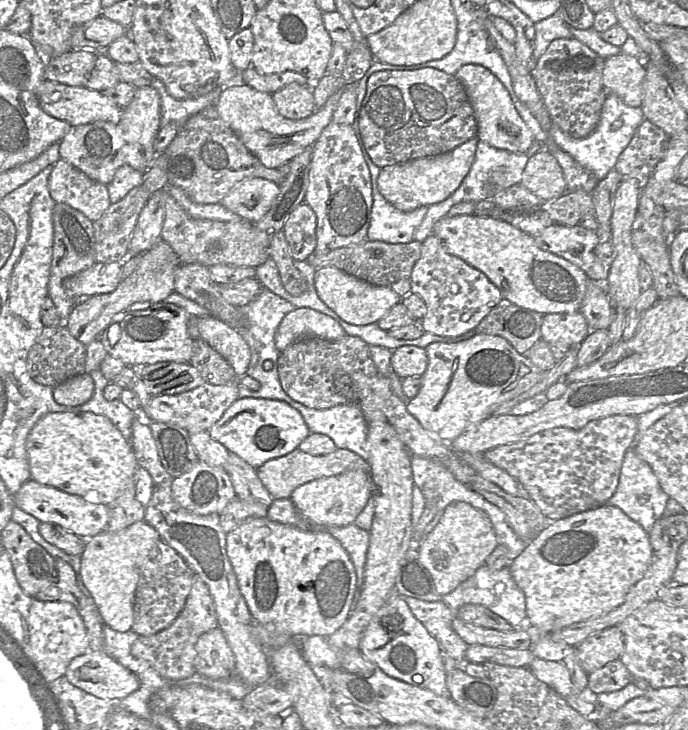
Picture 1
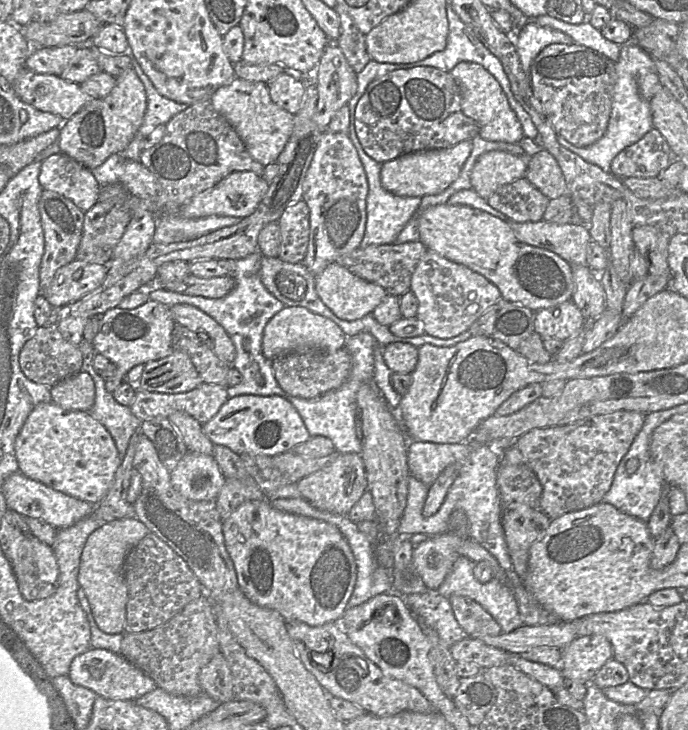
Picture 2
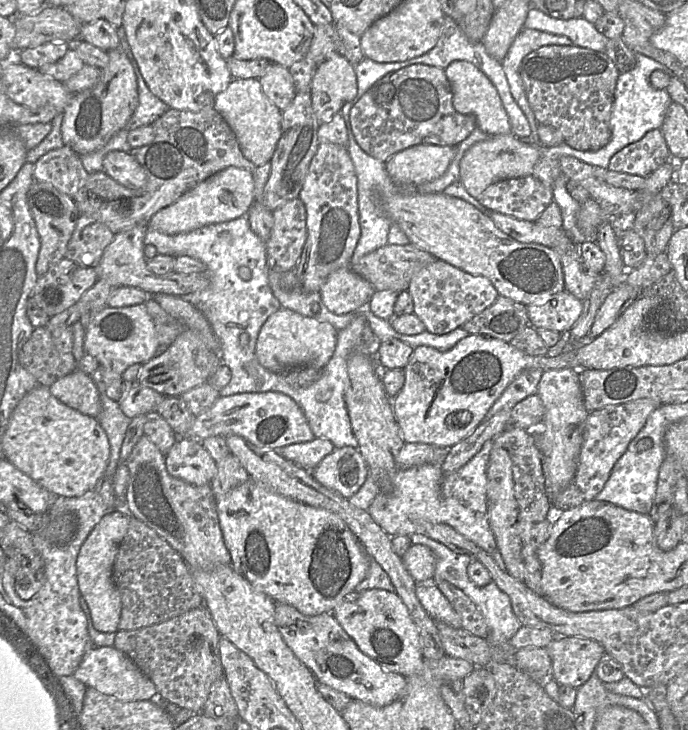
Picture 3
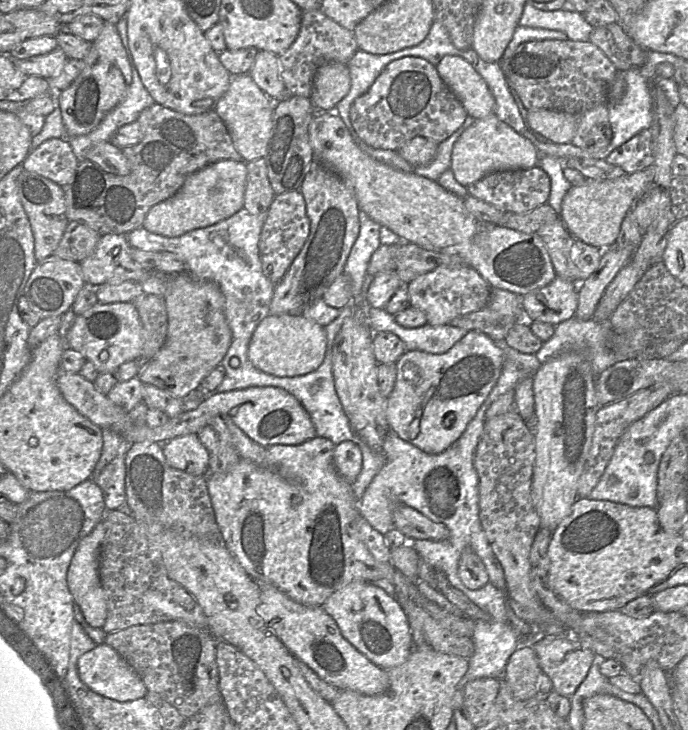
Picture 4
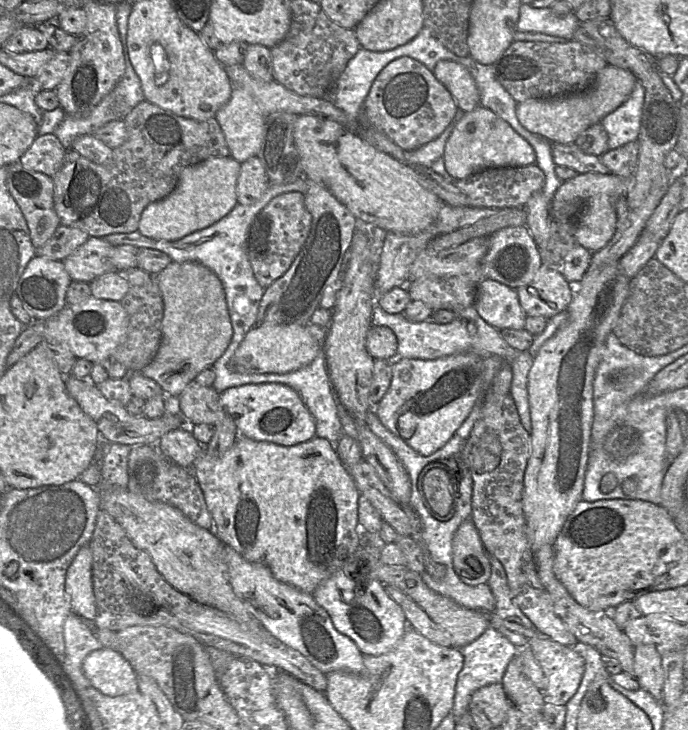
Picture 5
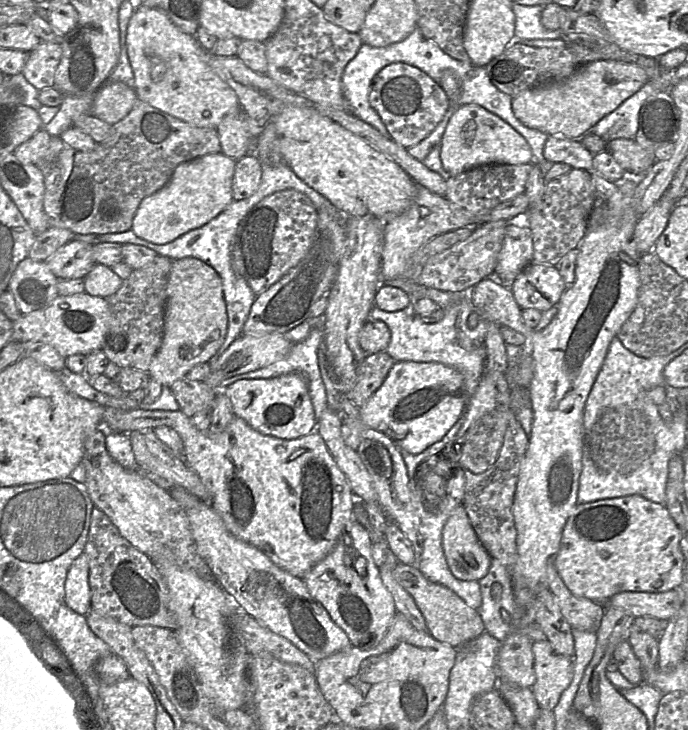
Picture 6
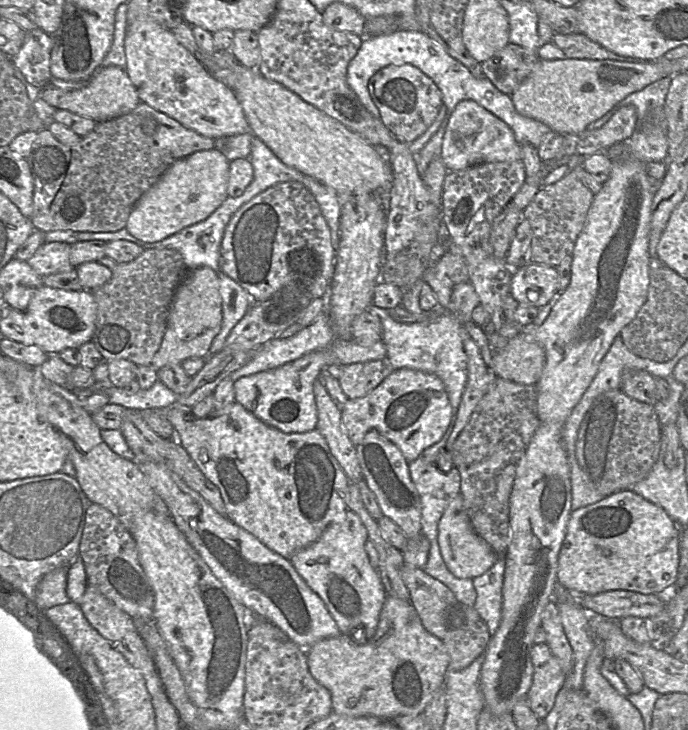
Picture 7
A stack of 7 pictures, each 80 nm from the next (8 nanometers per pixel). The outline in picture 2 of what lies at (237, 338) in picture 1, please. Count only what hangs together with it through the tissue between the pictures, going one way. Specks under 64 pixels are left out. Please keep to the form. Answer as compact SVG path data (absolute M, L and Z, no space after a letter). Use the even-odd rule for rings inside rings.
M188 304L170 306L175 322L187 327L226 364L232 365L236 352L229 335L212 317Z

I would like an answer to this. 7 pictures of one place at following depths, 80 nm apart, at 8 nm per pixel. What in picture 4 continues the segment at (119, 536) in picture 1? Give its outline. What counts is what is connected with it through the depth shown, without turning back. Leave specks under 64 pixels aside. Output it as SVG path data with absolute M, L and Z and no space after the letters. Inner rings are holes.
M101 521L79 544L67 572L67 584L74 603L80 607L86 621L95 628L104 626L108 614L106 594L99 575L101 544L105 534L106 526Z

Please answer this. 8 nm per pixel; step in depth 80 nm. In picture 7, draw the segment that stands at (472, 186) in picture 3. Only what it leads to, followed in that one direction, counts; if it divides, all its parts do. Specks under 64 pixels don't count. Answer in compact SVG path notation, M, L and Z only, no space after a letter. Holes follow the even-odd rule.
M463 100L449 115L441 159L448 171L460 171L482 163L521 161L521 144L506 123L475 101Z

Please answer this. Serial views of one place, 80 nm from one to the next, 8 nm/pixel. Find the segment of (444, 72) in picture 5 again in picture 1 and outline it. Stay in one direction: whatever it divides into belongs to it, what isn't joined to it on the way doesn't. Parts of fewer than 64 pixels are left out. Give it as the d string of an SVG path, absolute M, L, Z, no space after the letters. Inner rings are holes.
M467 64L454 75L464 86L478 127L477 138L489 146L513 153L526 153L536 142L498 78L481 65Z

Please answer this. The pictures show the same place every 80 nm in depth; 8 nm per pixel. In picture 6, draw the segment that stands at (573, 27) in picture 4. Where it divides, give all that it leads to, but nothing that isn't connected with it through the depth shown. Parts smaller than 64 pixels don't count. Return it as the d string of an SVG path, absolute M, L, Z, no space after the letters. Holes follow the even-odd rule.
M513 4L515 14L515 40L560 39L563 34L560 29L548 30L541 23L545 5L524 6Z

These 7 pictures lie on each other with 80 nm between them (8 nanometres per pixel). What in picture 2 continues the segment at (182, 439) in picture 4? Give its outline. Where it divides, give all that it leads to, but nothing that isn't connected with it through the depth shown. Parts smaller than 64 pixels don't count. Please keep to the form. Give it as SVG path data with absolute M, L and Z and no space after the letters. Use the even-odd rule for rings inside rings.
M192 451L170 471L173 488L194 501L215 501L225 479L212 456Z

